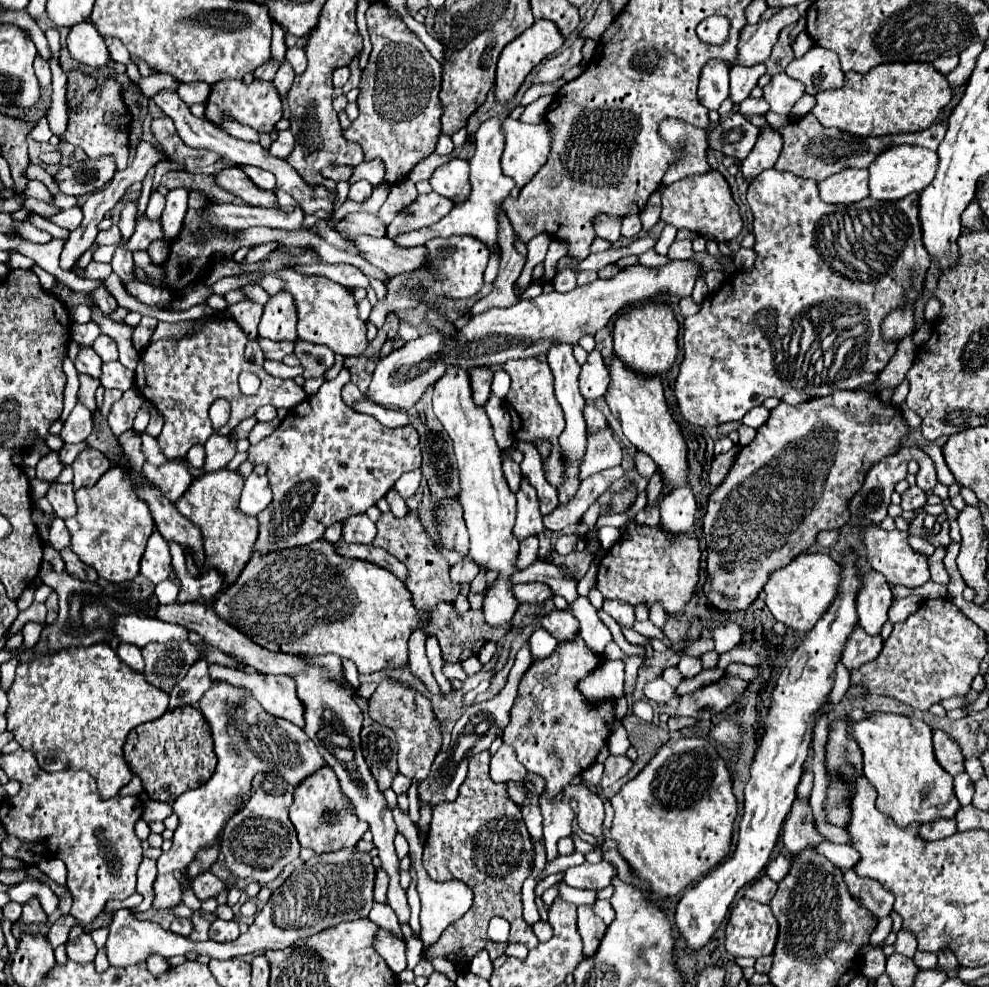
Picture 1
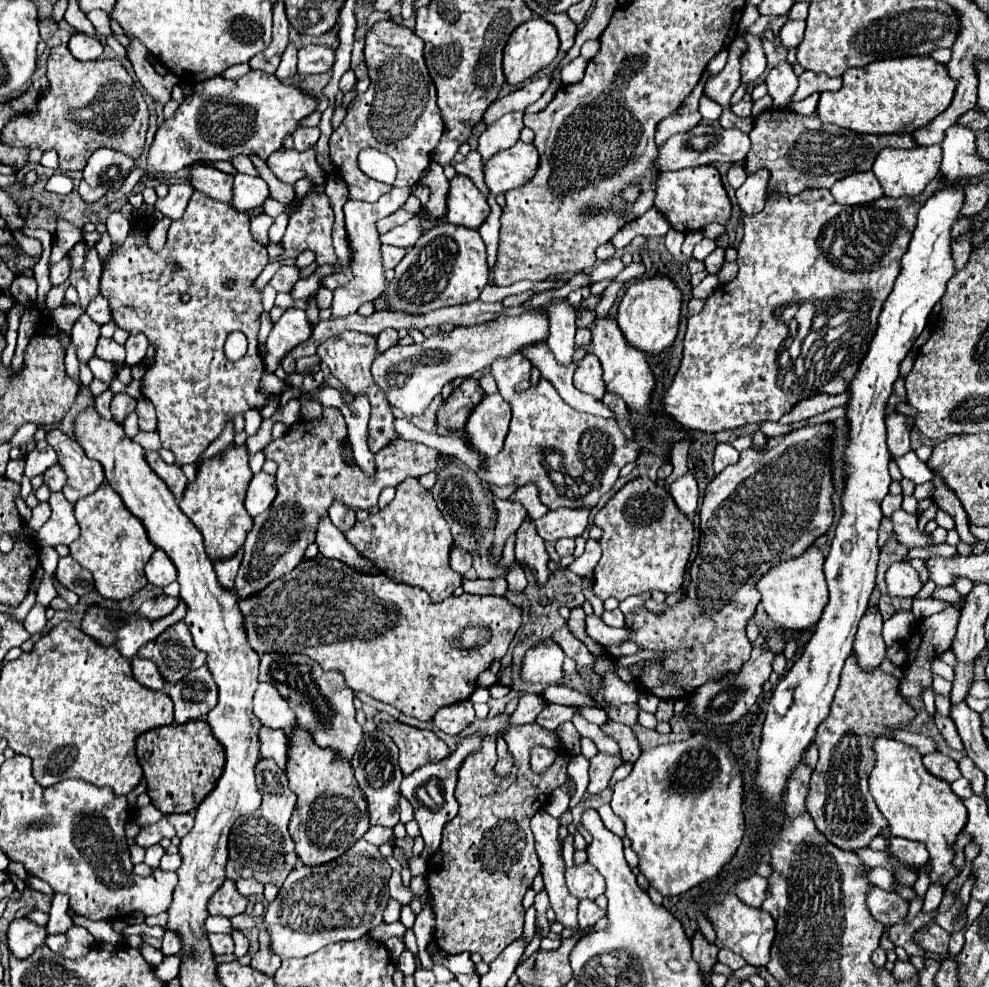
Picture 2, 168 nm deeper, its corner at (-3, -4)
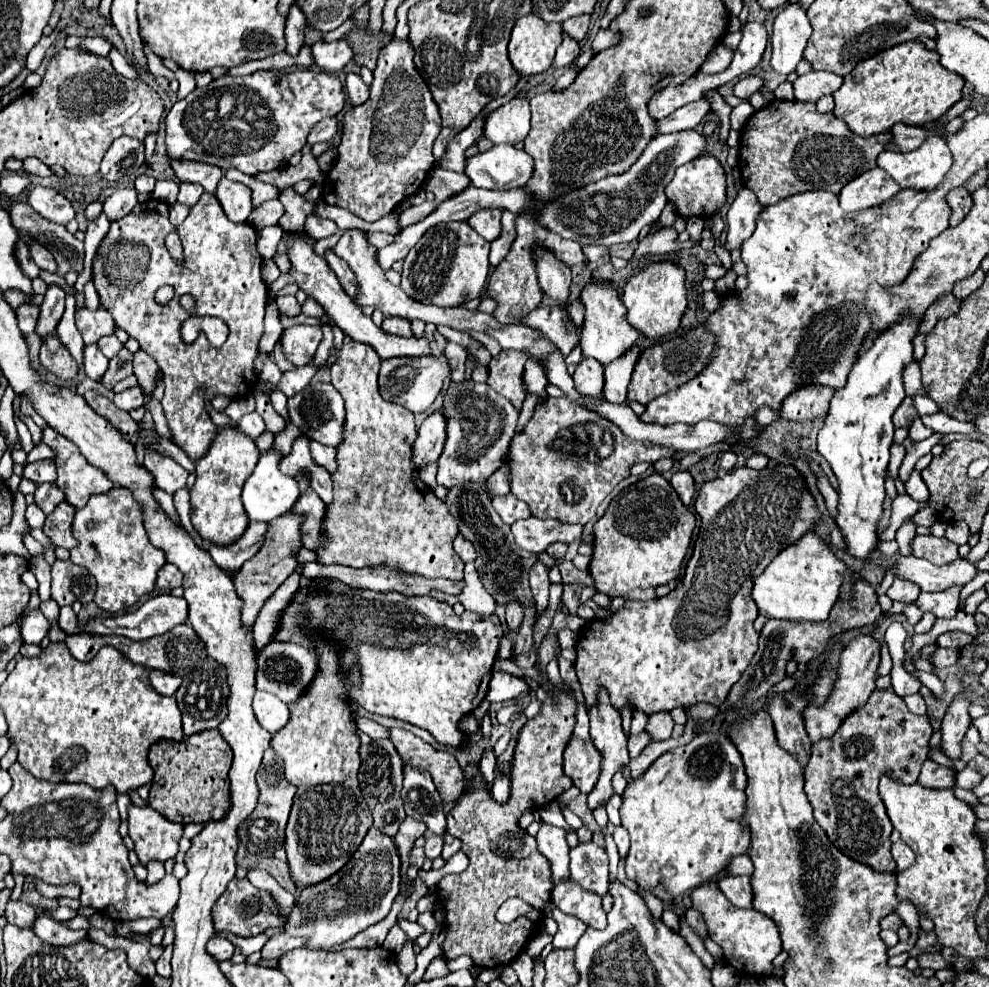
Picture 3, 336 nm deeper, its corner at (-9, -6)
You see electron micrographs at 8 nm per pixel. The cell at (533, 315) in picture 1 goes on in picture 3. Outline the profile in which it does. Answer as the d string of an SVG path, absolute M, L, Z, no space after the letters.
M395 357L395 359L387 359L381 363L381 371L379 371L379 391L381 395L391 401L391 403L399 403L405 409L413 411L413 413L421 413L425 411L435 397L441 391L443 379L451 373L449 361L447 357Z

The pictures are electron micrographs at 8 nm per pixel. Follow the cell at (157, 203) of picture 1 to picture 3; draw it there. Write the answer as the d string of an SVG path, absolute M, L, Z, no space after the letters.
M161 179L161 181L157 181L157 185L155 185L155 189L153 189L151 195L157 201L163 201L167 205L173 205L177 201L177 183L175 181Z

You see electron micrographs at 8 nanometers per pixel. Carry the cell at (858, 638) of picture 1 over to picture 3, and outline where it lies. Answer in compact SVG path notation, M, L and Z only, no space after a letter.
M889 687L885 691L873 691L867 705L857 709L853 715L849 715L839 731L831 739L823 739L813 743L811 757L803 769L805 775L805 793L809 797L809 803L813 805L813 817L821 825L821 829L827 833L829 841L841 849L847 857L869 865L871 869L877 869L879 873L891 873L895 871L895 861L891 857L891 821L885 813L885 805L879 797L877 783L881 775L889 775L891 779L913 785L919 777L921 763L927 759L929 751L929 739L931 739L931 725L927 715L915 715L907 709L905 701L895 695L895 691Z

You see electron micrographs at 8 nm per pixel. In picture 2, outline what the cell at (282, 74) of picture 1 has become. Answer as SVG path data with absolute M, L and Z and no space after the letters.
M289 43L289 47L283 53L283 59L281 59L281 65L279 65L275 77L279 81L285 81L285 79L291 79L295 73L297 73L297 47Z

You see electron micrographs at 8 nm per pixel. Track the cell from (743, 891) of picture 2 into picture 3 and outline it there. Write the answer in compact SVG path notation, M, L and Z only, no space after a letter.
M727 875L717 881L721 893L737 907L751 907L753 893L751 893L751 879L747 875Z

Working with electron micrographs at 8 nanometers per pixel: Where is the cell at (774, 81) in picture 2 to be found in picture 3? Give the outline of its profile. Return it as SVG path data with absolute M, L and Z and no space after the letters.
M789 3L773 23L771 67L783 75L793 73L797 63L803 59L803 49L811 33L813 29L805 9L797 3Z

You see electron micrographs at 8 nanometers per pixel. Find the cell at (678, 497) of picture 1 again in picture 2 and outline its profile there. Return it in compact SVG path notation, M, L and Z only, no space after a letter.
M685 473L671 485L669 493L675 505L679 507L679 511L685 513L689 519L693 519L697 513L697 503L699 503L699 487L695 477L691 473Z

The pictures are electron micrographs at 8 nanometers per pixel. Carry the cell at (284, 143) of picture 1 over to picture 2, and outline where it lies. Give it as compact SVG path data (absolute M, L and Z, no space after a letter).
M313 127L313 129L297 129L293 133L292 138L297 151L305 151L309 147L315 147L315 143L319 139L319 127Z

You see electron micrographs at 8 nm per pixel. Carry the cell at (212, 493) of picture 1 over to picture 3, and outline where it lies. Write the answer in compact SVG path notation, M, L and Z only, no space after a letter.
M221 427L211 441L205 457L195 463L197 479L191 489L191 521L203 537L205 545L229 545L237 541L247 529L249 519L241 503L241 489L243 481L255 469L259 455L261 453L251 437L237 431L235 427Z

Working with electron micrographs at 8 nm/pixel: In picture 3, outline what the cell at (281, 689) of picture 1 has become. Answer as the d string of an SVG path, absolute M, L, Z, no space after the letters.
M257 691L253 697L253 711L255 717L259 721L259 725L267 731L277 733L281 727L285 727L285 723L289 721L289 709L283 701L279 701L275 695L265 693L265 691Z

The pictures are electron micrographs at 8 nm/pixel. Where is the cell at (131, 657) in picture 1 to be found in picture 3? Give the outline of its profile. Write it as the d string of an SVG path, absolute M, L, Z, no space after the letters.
M151 671L151 685L155 687L157 693L161 695L175 695L175 691L181 685L181 677L175 677L171 673L163 673L163 671Z

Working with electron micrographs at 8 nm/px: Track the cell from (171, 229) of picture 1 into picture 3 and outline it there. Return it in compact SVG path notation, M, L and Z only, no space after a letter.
M179 183L179 203L183 203L183 205L189 205L189 207L193 207L197 201L199 201L199 197L203 195L203 187L201 185L195 185L195 183Z

